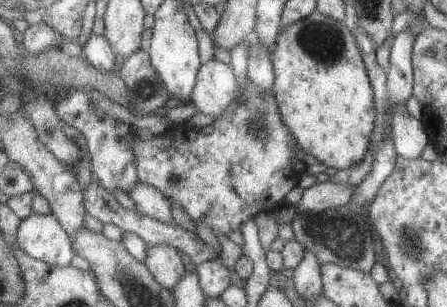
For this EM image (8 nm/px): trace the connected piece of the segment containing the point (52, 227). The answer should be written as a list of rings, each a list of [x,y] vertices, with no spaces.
[[[33,213],[21,221],[16,236],[26,253],[53,266],[70,266],[76,254],[69,233],[55,215]]]

